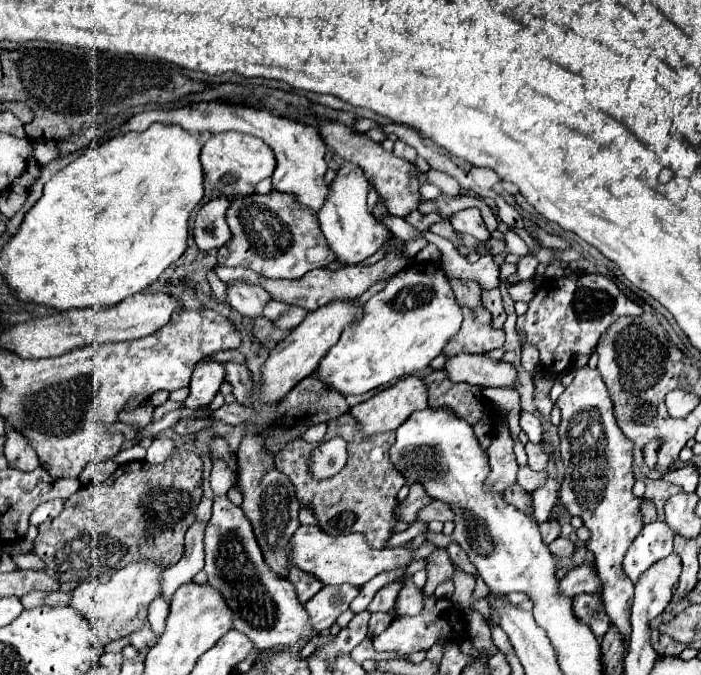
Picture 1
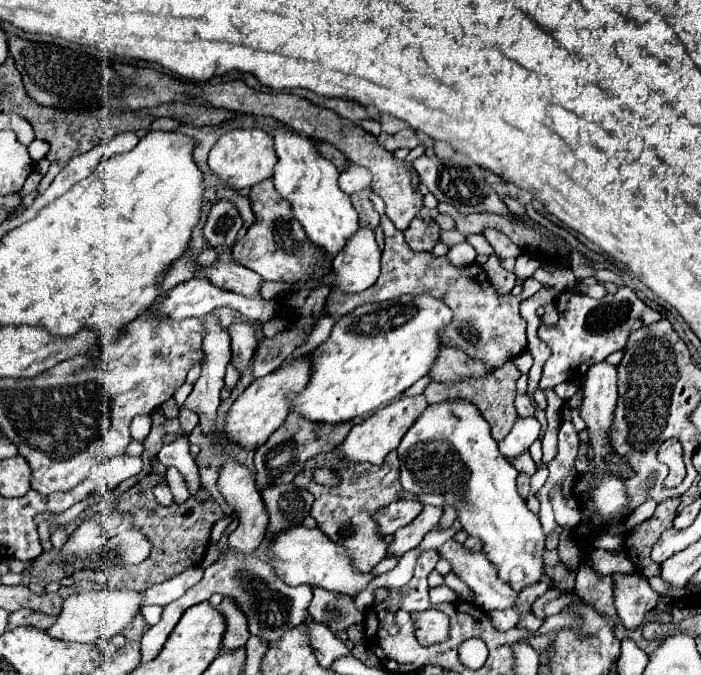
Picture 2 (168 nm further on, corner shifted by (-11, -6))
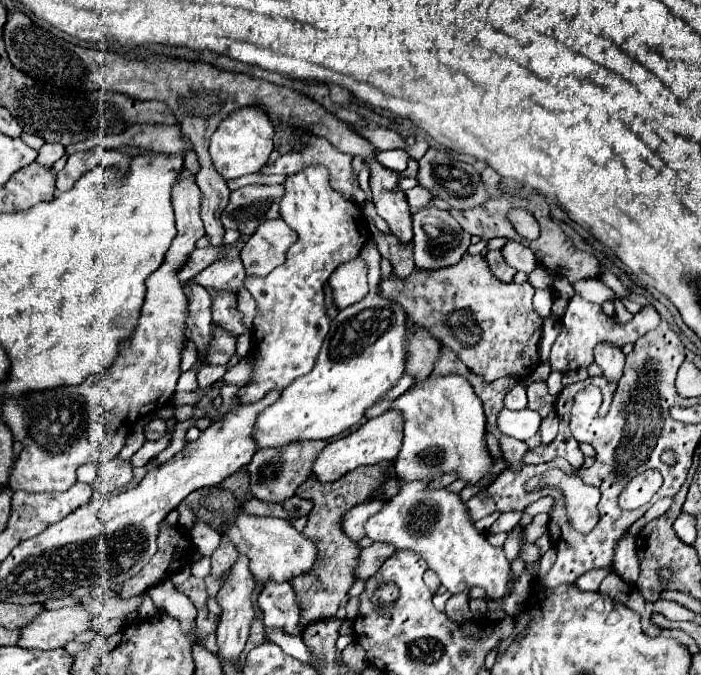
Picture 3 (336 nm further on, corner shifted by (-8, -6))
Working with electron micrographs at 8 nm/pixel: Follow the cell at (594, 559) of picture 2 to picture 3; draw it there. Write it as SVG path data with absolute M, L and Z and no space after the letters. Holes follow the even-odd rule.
M590 570L588 574L580 576L580 578L574 582L574 586L576 586L578 590L596 592L598 586L600 586L600 582L602 582L602 578L606 578L608 574L610 574L610 570Z

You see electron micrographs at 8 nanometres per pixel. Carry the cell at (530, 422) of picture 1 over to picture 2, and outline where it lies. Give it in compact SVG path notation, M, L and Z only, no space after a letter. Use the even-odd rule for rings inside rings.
M517 394L515 396L515 410L517 410L519 416L527 418L527 416L533 416L535 414L535 404L533 404L533 400L529 396Z

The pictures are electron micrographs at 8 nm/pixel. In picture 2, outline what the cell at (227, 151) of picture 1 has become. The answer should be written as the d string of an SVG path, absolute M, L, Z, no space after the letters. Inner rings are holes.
M253 128L253 130L229 130L225 132L209 152L207 160L211 172L229 188L233 190L247 190L253 188L257 182L273 176L273 168L277 164L273 136Z

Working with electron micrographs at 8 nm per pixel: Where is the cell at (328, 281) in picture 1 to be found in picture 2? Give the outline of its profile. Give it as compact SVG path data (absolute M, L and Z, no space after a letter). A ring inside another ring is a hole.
M381 216L381 228L385 234L385 250L383 250L383 266L379 280L357 294L343 294L339 290L331 290L327 298L327 310L337 318L351 312L355 306L369 304L369 302L385 302L391 298L399 298L403 294L431 294L439 298L453 310L453 318L449 326L439 334L441 344L453 346L463 350L469 358L485 362L489 370L503 366L505 362L517 358L521 352L527 350L527 336L525 336L525 320L519 314L522 301L537 293L543 285L533 277L523 283L520 296L513 294L499 294L493 284L489 284L485 270L473 262L469 266L453 266L447 256L435 258L431 252L413 252L403 232L393 226L387 216Z

